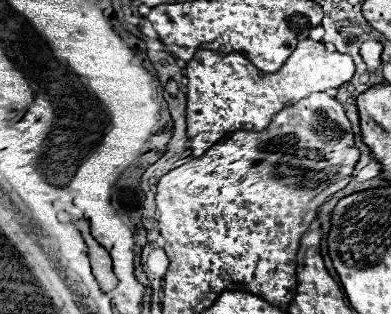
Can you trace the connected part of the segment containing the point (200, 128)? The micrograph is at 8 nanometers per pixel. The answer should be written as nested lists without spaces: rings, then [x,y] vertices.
[[[302,40],[286,64],[274,72],[260,72],[250,60],[240,56],[240,52],[220,54],[212,50],[198,50],[194,58],[186,64],[188,78],[188,140],[194,156],[202,156],[212,144],[234,130],[264,130],[272,116],[284,106],[294,104],[312,92],[324,92],[338,88],[348,82],[354,74],[354,62],[348,54],[328,52],[322,42]]]

